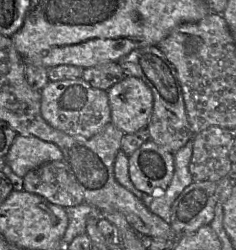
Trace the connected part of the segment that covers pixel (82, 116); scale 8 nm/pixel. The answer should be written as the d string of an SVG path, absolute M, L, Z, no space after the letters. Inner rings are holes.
M82 78L49 81L40 92L42 117L69 135L90 138L111 122L107 91L92 87Z

